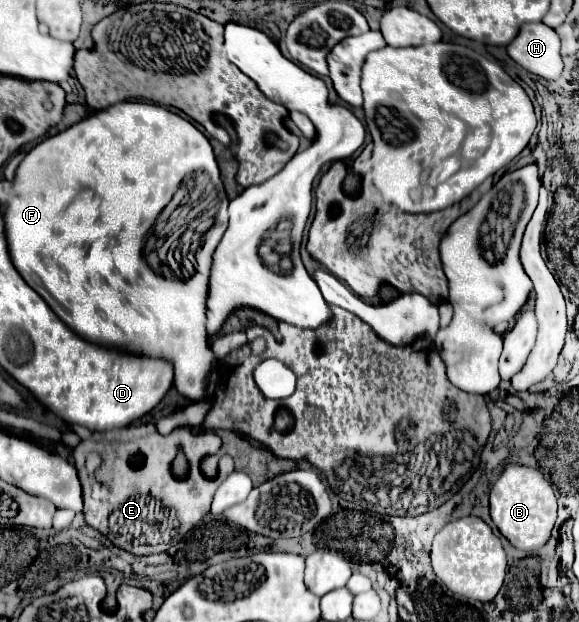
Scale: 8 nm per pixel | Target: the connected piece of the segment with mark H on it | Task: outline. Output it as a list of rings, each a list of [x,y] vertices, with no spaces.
[[[526,23],[516,39],[508,45],[508,55],[526,71],[548,81],[562,75],[560,39],[544,23]]]

